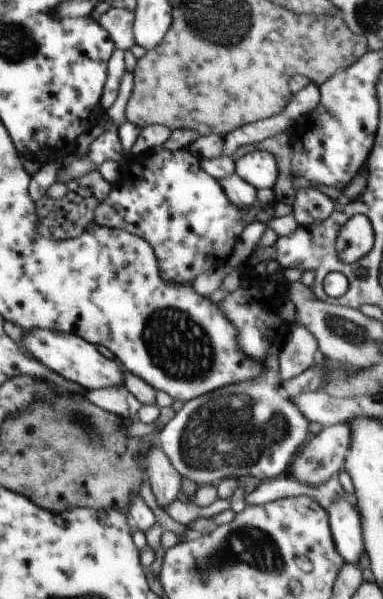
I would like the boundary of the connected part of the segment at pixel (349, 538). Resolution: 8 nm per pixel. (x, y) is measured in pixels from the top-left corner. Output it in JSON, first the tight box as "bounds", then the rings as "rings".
{"bounds":[325,498,365,564],"rings":[[[336,498],[325,506],[325,510],[329,513],[330,528],[333,530],[338,554],[346,563],[358,564],[360,556],[364,554],[365,538],[362,538],[364,528],[360,528],[360,518],[354,504],[344,498]]]}

